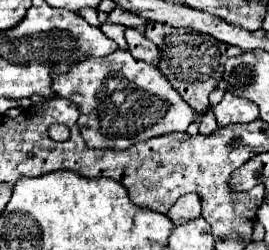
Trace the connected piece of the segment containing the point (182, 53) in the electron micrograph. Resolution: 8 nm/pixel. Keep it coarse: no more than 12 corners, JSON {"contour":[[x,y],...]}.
{"contour":[[148,22],[156,68],[204,114],[224,62],[242,54],[208,34]]}

